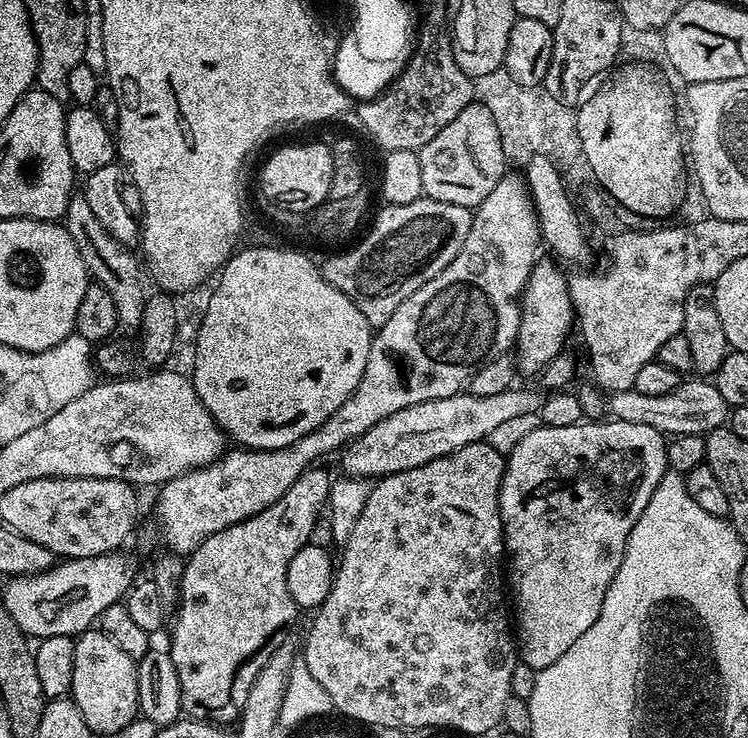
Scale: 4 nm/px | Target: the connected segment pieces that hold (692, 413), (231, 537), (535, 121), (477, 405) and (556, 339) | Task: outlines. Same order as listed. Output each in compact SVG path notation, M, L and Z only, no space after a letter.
M695 378L683 379L667 394L640 394L635 389L611 393L606 400L607 411L620 421L651 426L666 436L705 435L723 427L730 415L730 405L722 398L715 383Z
M313 466L300 475L298 482L294 482L294 486L290 486L278 502L248 520L226 530L218 530L218 534L210 534L210 538L201 542L185 559L180 604L171 621L170 655L174 670L178 670L178 686L182 686L182 709L189 717L204 718L209 715L207 712L226 707L232 700L232 687L236 684L240 667L264 647L267 649L281 635L279 632L290 627L292 619L298 615L294 598L290 598L290 590L286 586L286 570L290 570L290 558L310 543L312 531L325 511L331 489L330 476L320 466Z
M507 70L491 72L475 77L474 96L498 122L498 134L503 135L505 157L524 152L525 157L545 156L560 165L562 172L588 172L582 142L578 138L576 112L569 105L558 102L542 86L520 84Z
M516 386L506 389L502 394L461 394L406 406L406 410L398 410L398 414L390 414L390 418L382 418L382 422L370 426L366 434L343 449L339 457L340 464L344 467L343 475L379 478L398 474L402 470L414 470L414 466L434 462L434 458L442 458L462 446L487 441L488 435L509 418L539 413L545 397L539 391L536 392Z
M537 259L520 298L520 325L514 345L516 367L521 373L539 374L557 354L565 351L568 335L574 332L574 313L568 276L559 263Z

